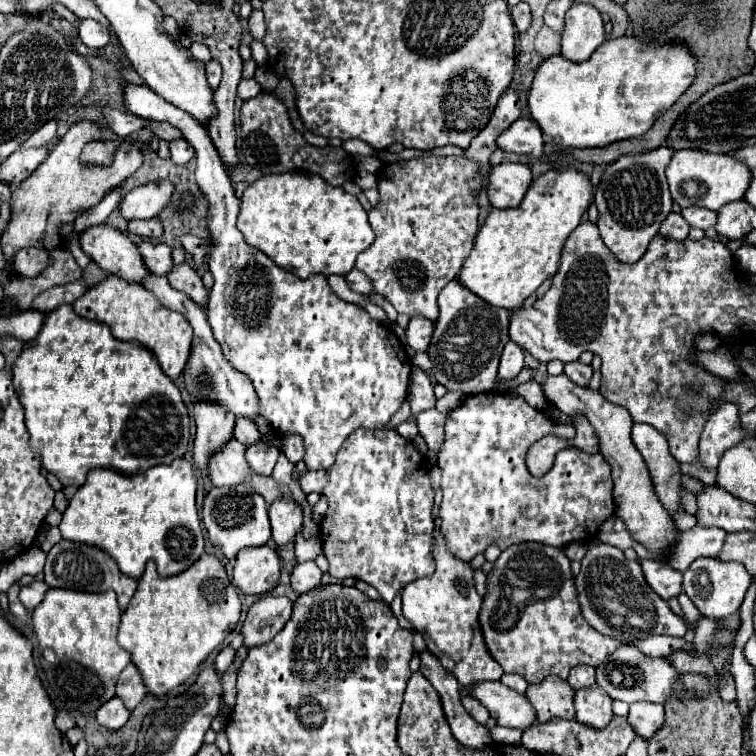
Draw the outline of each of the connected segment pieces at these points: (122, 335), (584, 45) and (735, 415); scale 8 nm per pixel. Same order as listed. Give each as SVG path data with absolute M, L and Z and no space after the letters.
M108 276L106 280L92 286L90 292L80 296L72 304L72 308L76 314L80 314L88 320L108 324L112 328L114 338L132 340L132 342L138 342L138 344L146 346L148 350L152 350L156 354L162 370L170 378L176 378L184 370L184 364L188 360L190 346L192 346L192 328L182 314L164 308L156 300L156 296L150 290L146 290L144 286L130 284L118 276Z
M576 2L566 12L566 28L562 32L562 56L584 62L604 42L604 22L592 4Z
M720 402L704 426L700 438L700 464L708 470L718 468L722 454L748 436L740 422L740 408L734 402Z

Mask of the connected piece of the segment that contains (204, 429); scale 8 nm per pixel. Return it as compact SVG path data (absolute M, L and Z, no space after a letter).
M208 402L194 404L194 422L196 422L196 438L194 438L194 464L204 480L204 492L212 488L210 482L210 458L222 450L222 444L234 436L234 414L224 408Z

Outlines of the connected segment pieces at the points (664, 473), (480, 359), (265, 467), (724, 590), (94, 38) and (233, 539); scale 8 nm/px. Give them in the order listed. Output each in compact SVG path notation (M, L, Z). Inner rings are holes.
M634 424L632 440L650 470L658 498L662 500L664 508L674 514L678 508L682 508L678 498L682 484L678 474L680 468L678 468L678 462L668 452L666 436L650 424Z
M458 278L446 284L440 292L440 316L434 324L432 342L428 348L432 360L432 374L434 378L446 386L448 390L460 390L466 394L480 394L494 390L496 372L498 372L498 358L502 348L508 344L508 322L510 312L502 308L490 308L484 300L478 300L472 292L466 292ZM450 350L462 354L462 362L448 362Z
M258 442L254 446L248 446L246 450L246 460L252 468L252 472L260 476L272 476L272 470L276 466L280 450L274 446L268 446L266 442Z
M700 556L700 560L694 560L694 564L690 564L690 568L684 572L682 588L704 616L724 618L724 616L738 612L750 584L752 584L752 576L746 572L746 568L742 564L738 564L738 562L726 564L726 562L718 560L716 556L714 558Z
M82 20L78 26L78 36L92 50L100 50L110 44L110 30L96 20Z
M240 484L230 488L212 488L204 498L202 522L208 530L212 546L222 552L226 560L234 560L236 554L246 546L264 546L270 542L270 520L268 506L260 494L254 492L252 484Z

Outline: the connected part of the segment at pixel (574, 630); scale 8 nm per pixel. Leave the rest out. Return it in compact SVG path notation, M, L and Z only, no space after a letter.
M538 542L512 544L502 550L490 572L480 626L490 654L498 660L504 672L520 674L530 684L550 674L566 680L572 668L582 664L598 666L620 646L634 646L646 656L668 656L674 650L692 650L684 638L648 636L646 640L634 640L634 644L622 644L622 640L594 632L582 616L568 556L562 548Z

